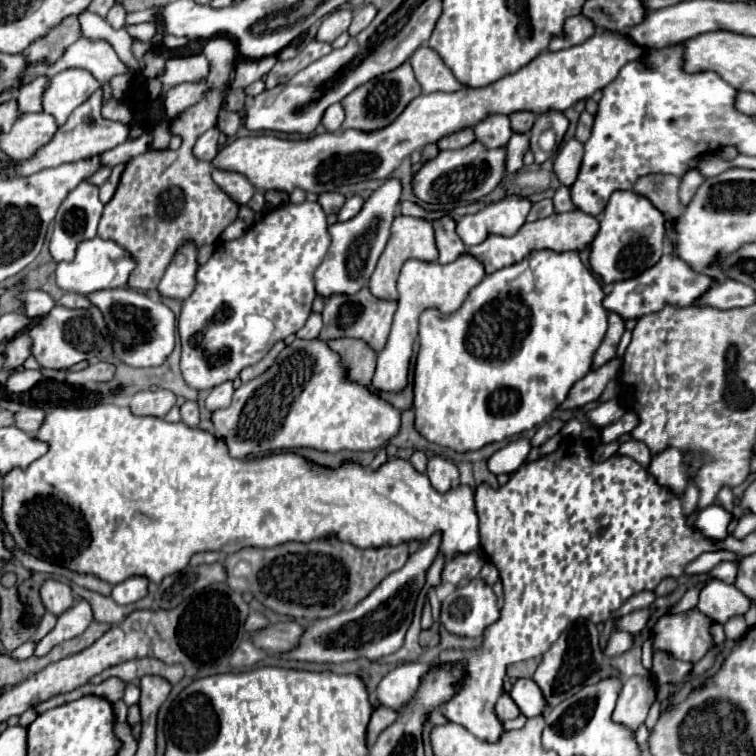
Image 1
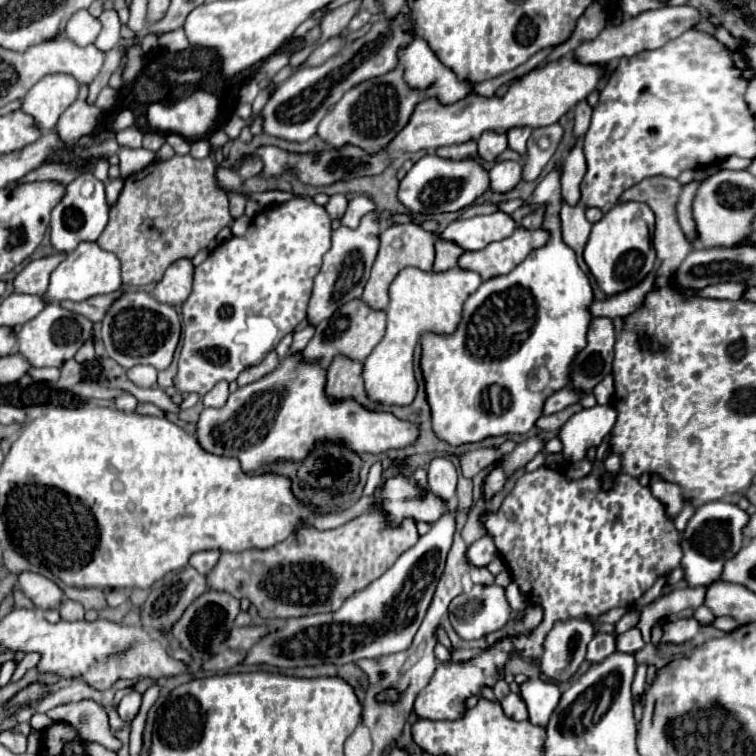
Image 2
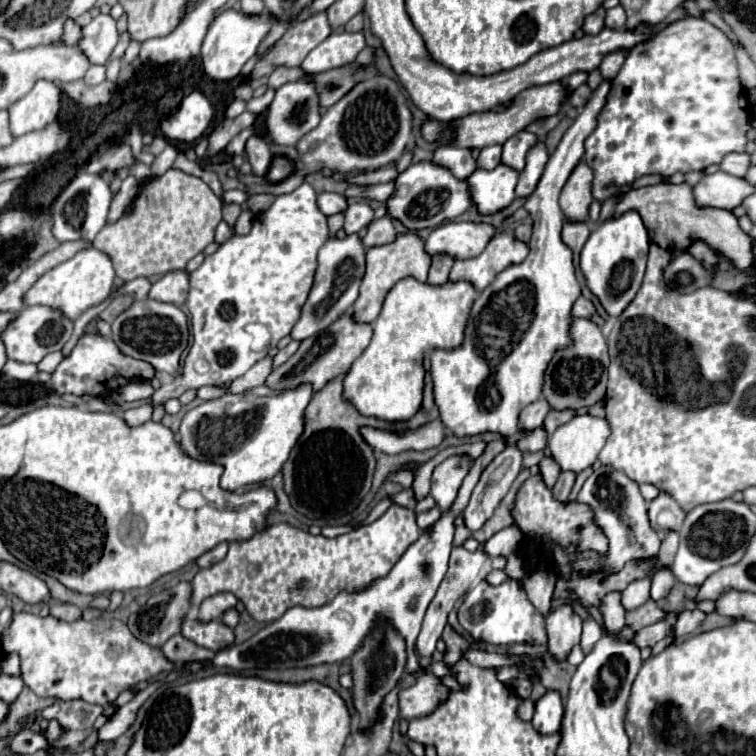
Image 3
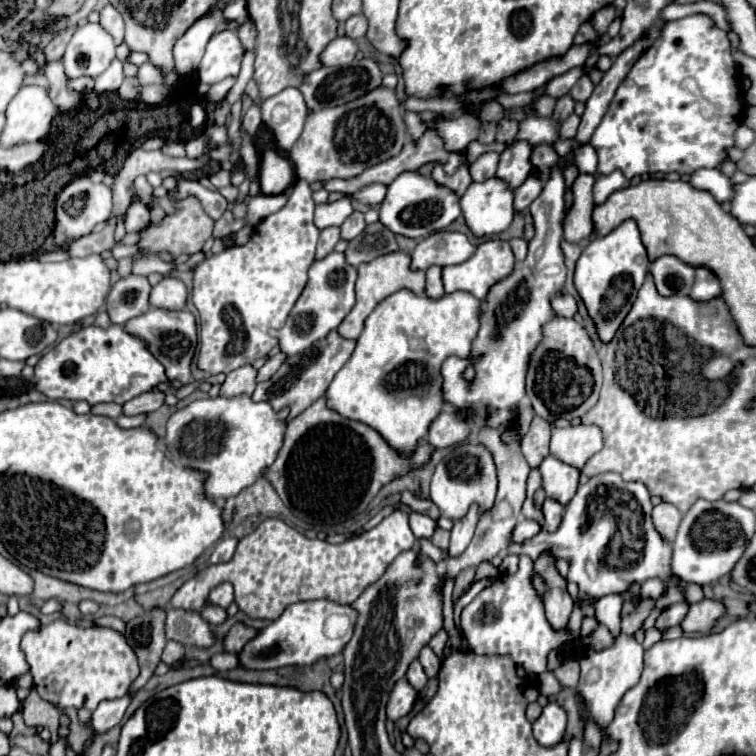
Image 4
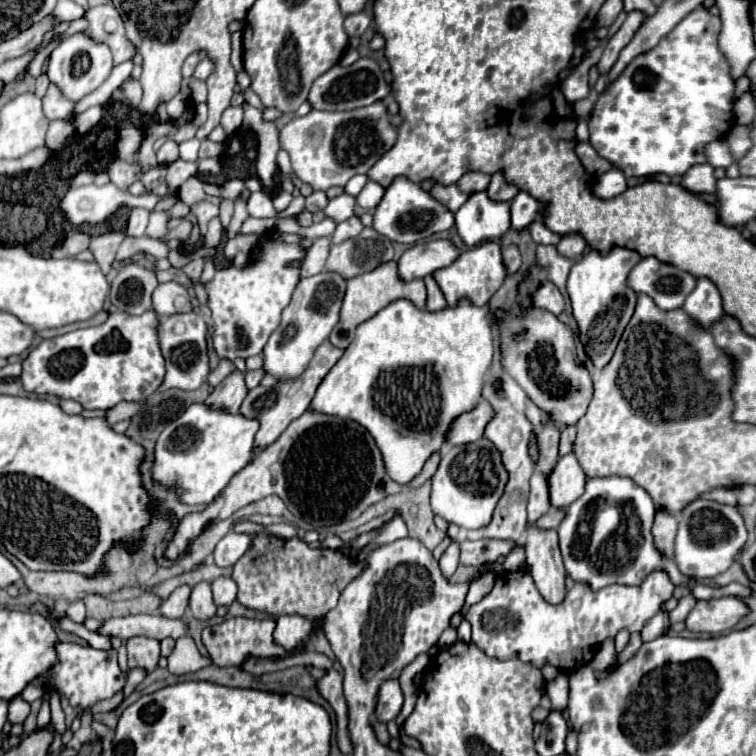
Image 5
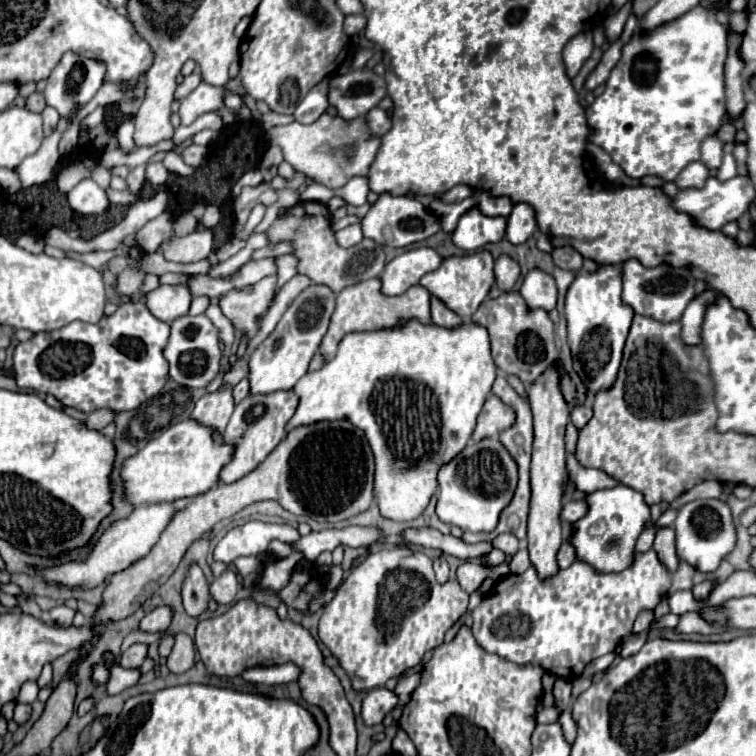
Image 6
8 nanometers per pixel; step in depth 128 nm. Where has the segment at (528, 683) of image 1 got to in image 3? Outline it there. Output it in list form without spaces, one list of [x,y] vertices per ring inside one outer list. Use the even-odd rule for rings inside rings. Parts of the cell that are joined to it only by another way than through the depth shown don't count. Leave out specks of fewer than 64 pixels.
[[[548,690],[540,700],[536,700],[532,726],[540,734],[554,734],[560,730],[562,714],[564,714],[564,708],[562,708],[560,694],[556,690]]]

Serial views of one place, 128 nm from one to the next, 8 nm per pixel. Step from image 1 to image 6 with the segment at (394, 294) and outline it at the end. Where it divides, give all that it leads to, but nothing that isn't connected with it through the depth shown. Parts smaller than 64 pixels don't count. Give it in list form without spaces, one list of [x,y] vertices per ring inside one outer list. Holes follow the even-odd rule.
[[[372,278],[372,280],[364,280],[360,284],[352,284],[338,294],[336,310],[332,314],[330,328],[322,340],[320,352],[330,360],[332,356],[336,356],[336,348],[338,348],[340,340],[344,338],[344,332],[390,328],[390,326],[396,326],[400,320],[406,320],[406,318],[416,318],[424,324],[430,322],[430,292],[424,286],[416,284],[400,296],[384,296],[380,292],[380,278]]]

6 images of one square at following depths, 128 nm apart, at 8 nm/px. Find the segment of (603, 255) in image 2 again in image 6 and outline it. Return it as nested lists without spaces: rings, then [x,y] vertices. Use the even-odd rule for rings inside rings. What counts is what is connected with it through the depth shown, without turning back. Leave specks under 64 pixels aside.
[[[598,264],[594,272],[582,270],[584,274],[576,274],[568,294],[566,294],[566,320],[568,320],[568,342],[572,348],[574,370],[580,374],[590,394],[586,404],[592,404],[592,398],[598,390],[610,388],[616,380],[616,372],[622,358],[624,340],[628,336],[632,324],[632,308],[622,302],[620,296],[620,280],[622,266],[620,264]]]

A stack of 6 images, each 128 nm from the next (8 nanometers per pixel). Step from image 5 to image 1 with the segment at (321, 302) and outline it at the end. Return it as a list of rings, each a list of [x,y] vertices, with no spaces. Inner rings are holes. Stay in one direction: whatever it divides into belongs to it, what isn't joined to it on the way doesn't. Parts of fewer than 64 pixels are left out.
[[[390,178],[380,188],[376,188],[370,194],[370,198],[366,198],[362,210],[354,218],[350,218],[346,222],[336,222],[334,226],[328,228],[328,232],[332,236],[332,244],[328,248],[324,262],[314,272],[314,282],[316,282],[318,294],[322,294],[322,296],[354,294],[360,288],[368,286],[368,280],[376,268],[376,262],[388,242],[390,226],[392,226],[392,220],[396,218],[400,196],[402,196],[400,180]]]

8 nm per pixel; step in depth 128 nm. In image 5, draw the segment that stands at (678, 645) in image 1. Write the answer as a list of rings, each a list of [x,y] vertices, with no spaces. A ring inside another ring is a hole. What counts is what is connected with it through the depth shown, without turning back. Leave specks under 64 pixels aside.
[[[736,596],[698,600],[686,618],[686,628],[690,632],[718,634],[736,626],[744,614],[748,614],[748,608]]]

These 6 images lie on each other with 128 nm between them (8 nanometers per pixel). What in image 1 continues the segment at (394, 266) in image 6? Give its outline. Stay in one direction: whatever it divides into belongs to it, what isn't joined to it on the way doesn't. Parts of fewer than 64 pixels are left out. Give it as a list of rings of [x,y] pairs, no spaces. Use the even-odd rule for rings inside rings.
[[[512,194],[484,206],[476,214],[466,214],[458,222],[456,232],[466,248],[480,244],[488,234],[514,236],[520,230],[520,226],[526,222],[530,208],[532,202],[528,198]]]

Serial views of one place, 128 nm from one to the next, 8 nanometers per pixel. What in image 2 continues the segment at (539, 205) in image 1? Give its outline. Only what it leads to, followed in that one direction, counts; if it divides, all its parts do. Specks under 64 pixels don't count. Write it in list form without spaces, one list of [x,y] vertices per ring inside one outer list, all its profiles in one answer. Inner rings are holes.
[[[542,206],[542,208],[536,208],[534,212],[530,212],[528,216],[524,216],[524,220],[522,220],[520,224],[522,224],[524,228],[528,228],[528,230],[530,230],[530,228],[532,228],[532,230],[534,230],[534,228],[540,228],[544,216],[546,216],[546,208]]]

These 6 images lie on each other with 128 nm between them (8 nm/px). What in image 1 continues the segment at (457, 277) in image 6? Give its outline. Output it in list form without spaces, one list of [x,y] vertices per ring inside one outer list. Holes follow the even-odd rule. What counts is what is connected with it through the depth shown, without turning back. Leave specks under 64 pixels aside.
[[[572,210],[572,212],[566,212],[566,214],[552,214],[548,218],[542,218],[542,220],[536,220],[536,222],[526,222],[514,236],[506,238],[506,236],[498,236],[498,234],[492,234],[488,236],[482,244],[478,246],[472,246],[468,248],[470,254],[478,256],[482,262],[484,262],[484,268],[486,268],[486,274],[492,274],[504,266],[510,266],[510,264],[516,264],[520,262],[524,256],[528,256],[532,250],[542,250],[542,248],[550,248],[554,252],[570,252],[570,250],[576,250],[576,252],[582,252],[586,248],[590,248],[592,240],[596,238],[596,232],[600,230],[600,224],[594,216],[588,216],[586,212],[580,212],[580,210]]]

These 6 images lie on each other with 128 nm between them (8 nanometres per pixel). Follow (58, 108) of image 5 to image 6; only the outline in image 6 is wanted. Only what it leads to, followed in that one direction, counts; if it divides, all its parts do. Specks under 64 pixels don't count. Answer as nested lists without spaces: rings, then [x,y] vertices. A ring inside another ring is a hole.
[[[44,108],[44,112],[42,112],[42,116],[44,116],[44,134],[48,136],[54,128],[56,128],[56,124],[58,124],[58,120],[60,120],[60,114],[54,110],[54,108]]]

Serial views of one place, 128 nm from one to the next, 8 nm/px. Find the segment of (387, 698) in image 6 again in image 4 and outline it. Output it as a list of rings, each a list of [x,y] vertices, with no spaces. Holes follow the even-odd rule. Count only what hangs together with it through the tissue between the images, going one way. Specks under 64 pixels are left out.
[[[406,678],[398,680],[390,694],[390,700],[388,700],[388,708],[386,708],[388,718],[396,722],[398,718],[410,714],[416,698],[418,698],[418,690]]]

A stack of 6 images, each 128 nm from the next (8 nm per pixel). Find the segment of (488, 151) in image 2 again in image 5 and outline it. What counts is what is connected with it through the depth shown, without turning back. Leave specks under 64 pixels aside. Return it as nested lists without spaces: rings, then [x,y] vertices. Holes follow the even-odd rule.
[[[466,172],[466,174],[458,180],[458,186],[460,186],[462,192],[472,194],[472,192],[478,192],[478,190],[486,190],[490,178],[492,178],[492,176],[486,174],[486,172]]]

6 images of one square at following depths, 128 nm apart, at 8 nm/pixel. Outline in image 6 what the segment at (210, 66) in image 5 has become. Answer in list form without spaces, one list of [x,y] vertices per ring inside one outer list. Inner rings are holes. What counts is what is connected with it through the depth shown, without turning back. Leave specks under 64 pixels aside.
[[[190,74],[190,76],[186,76],[184,82],[178,86],[178,90],[176,90],[174,96],[180,98],[180,100],[186,98],[186,96],[188,96],[188,94],[190,94],[190,92],[200,84],[200,82],[202,82],[202,76],[200,76],[200,74]]]

